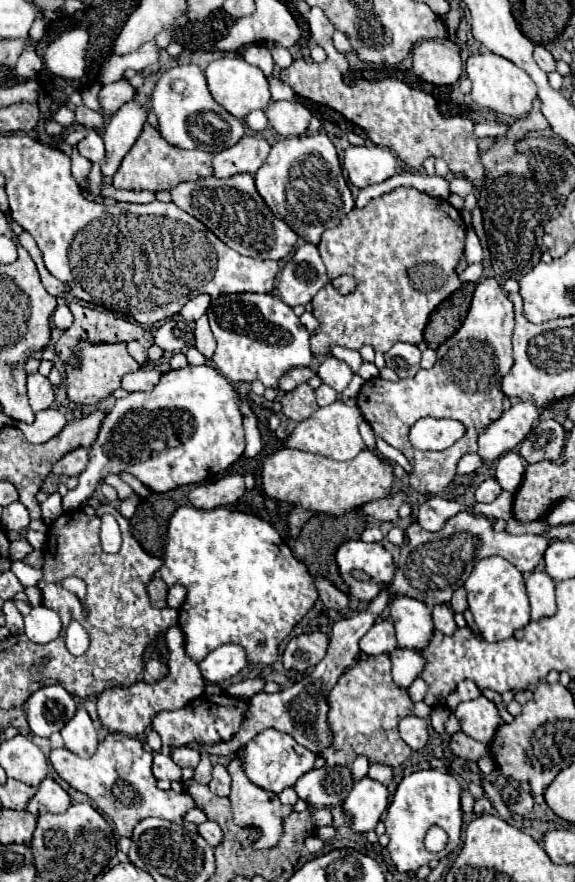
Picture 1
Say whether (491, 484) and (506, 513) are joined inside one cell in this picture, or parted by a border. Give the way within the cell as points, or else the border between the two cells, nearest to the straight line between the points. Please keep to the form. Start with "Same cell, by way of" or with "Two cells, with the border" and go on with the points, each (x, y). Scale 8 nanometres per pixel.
Two cells, with the border (474, 502), (486, 504), (492, 503), (492, 501), (497, 499), (503, 493), (503, 491)

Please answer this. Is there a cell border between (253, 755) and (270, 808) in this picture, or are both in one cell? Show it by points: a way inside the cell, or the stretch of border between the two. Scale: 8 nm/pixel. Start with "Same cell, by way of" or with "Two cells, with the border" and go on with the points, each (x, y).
Two cells, with the border (237, 756), (244, 758), (242, 767), (252, 783), (259, 785), (262, 789), (279, 794)

